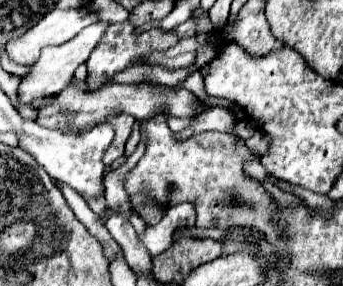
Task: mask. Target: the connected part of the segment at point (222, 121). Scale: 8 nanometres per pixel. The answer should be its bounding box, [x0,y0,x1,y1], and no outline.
[173,107,237,140]

